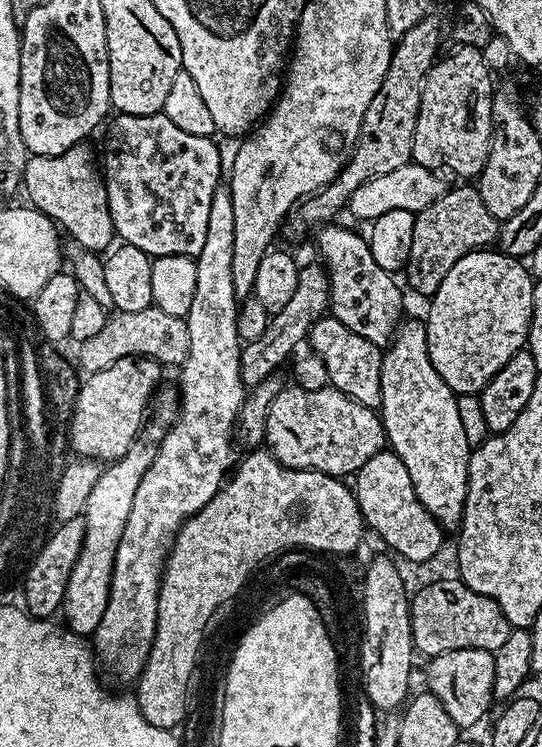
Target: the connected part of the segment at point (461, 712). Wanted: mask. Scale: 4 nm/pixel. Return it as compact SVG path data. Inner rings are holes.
M467 648L450 650L431 657L428 664L427 691L434 693L438 702L446 706L446 714L454 718L456 727L461 730L472 728L494 704L494 655L486 650Z

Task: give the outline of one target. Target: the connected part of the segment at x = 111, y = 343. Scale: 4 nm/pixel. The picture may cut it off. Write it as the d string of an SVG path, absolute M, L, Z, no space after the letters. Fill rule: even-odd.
M155 306L133 312L113 311L106 326L102 326L102 331L94 334L94 338L83 340L79 348L78 368L84 374L106 370L106 366L114 366L114 362L131 356L144 356L148 360L155 360L161 366L179 366L184 363L190 350L188 321L182 316L166 314L166 310Z

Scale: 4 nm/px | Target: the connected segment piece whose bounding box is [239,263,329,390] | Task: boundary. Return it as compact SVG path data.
M303 265L298 276L298 287L283 310L268 319L265 332L252 343L244 344L240 351L240 380L245 389L260 385L300 344L307 341L313 326L329 311L329 282L323 265Z

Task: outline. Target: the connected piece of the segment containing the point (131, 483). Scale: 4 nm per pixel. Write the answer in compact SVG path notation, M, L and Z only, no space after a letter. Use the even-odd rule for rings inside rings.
M142 427L136 440L123 455L122 459L111 461L102 471L86 500L83 521L84 536L82 550L78 560L70 572L70 579L66 584L66 594L62 606L62 617L68 630L81 638L91 637L102 622L109 601L109 586L112 581L113 560L117 544L125 530L126 520L130 516L135 491L142 480L142 476L149 469L151 462L157 456L161 438L148 438L148 427Z

